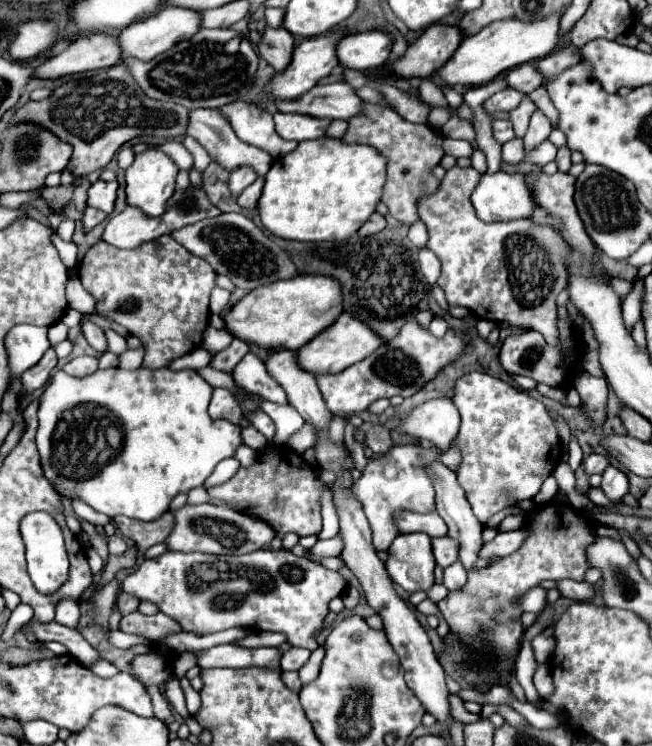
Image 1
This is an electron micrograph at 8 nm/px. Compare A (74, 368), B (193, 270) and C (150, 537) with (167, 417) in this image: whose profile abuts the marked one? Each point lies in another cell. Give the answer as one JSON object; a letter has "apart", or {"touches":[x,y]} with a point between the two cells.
{"A":{"touches":[78,376]},"B":{"touches":[155,368]},"C":{"touches":[138,519]}}

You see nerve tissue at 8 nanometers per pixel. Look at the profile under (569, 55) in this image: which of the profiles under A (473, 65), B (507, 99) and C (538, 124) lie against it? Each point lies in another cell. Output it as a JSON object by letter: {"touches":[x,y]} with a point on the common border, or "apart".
{"A":{"touches":[544,57]},"B":"apart","C":"apart"}

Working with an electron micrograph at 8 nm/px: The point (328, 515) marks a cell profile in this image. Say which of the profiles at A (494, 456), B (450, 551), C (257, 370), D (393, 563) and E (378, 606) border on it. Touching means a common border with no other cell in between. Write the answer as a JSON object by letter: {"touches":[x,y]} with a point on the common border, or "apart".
{"A":"apart","B":"apart","C":"apart","D":"apart","E":{"touches":[336,509]}}

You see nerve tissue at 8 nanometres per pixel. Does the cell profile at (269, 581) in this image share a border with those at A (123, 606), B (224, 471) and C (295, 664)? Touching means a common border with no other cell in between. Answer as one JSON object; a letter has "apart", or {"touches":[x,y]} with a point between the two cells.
{"A":{"touches":[131,594]},"B":"apart","C":{"touches":[300,646]}}

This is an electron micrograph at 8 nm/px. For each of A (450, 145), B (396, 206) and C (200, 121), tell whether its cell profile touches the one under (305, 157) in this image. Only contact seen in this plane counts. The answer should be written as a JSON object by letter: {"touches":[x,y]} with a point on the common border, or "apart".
{"A":"apart","B":{"touches":[379,153]},"C":{"touches":[269,168]}}

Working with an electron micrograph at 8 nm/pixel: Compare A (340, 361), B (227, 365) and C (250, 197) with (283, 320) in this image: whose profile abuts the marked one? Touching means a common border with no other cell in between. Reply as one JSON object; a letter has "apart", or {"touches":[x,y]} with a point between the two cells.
{"A":{"touches":[320,332]},"B":{"touches":[241,339]},"C":"apart"}

